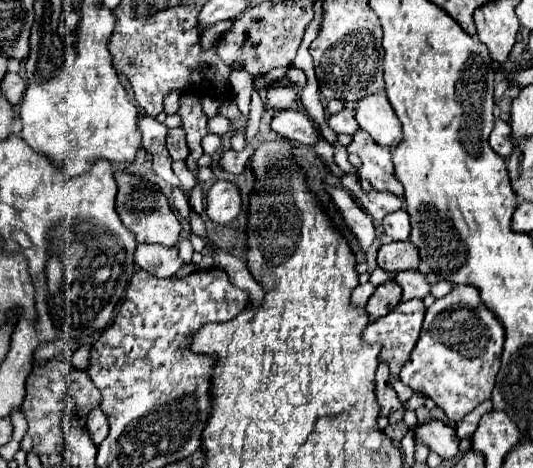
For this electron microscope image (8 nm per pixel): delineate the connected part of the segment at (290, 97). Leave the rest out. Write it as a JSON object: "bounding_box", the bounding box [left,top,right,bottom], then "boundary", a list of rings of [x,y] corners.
{"bounding_box":[265,85,297,111],"boundary":[[[267,85],[265,87],[265,105],[267,111],[279,111],[279,109],[289,109],[297,101],[297,91],[293,87],[277,87],[277,85]]]}

